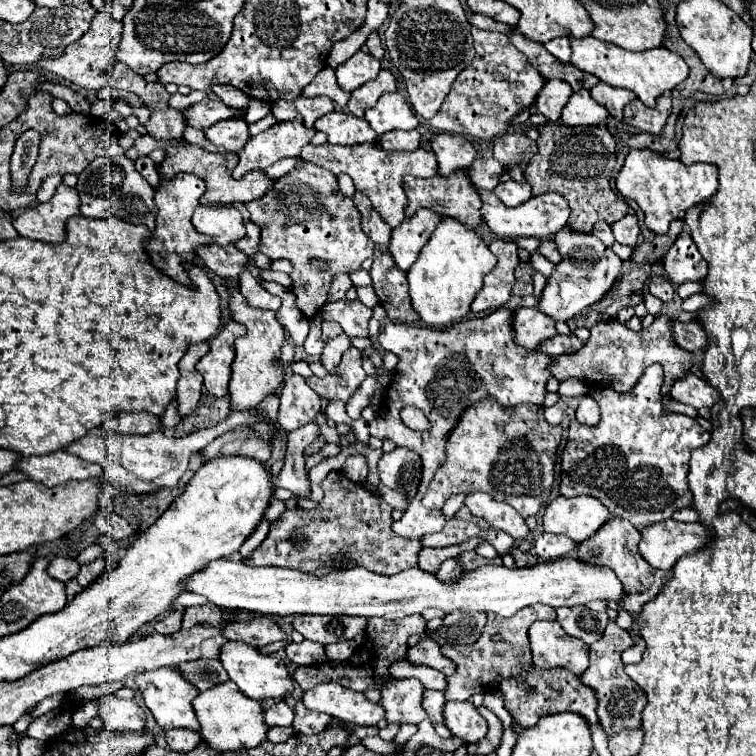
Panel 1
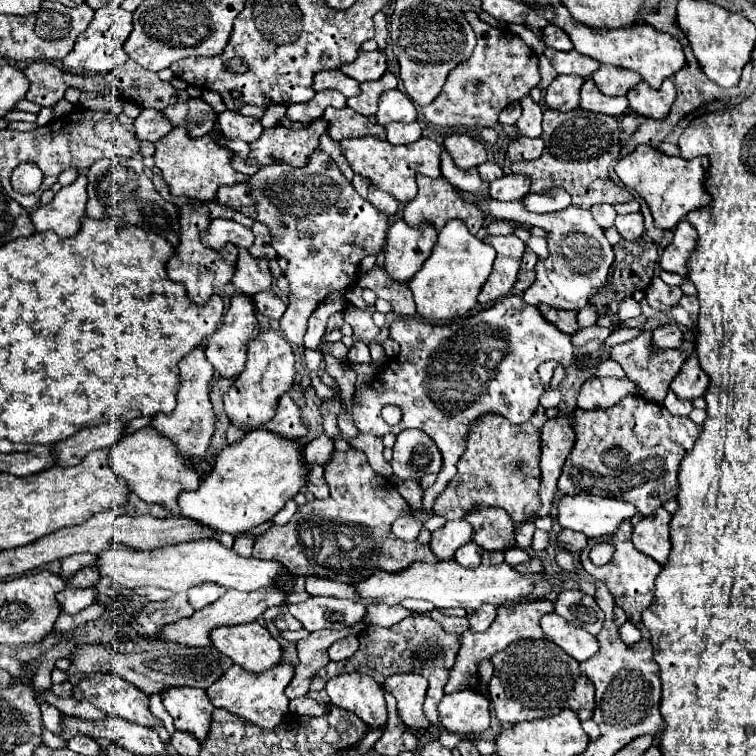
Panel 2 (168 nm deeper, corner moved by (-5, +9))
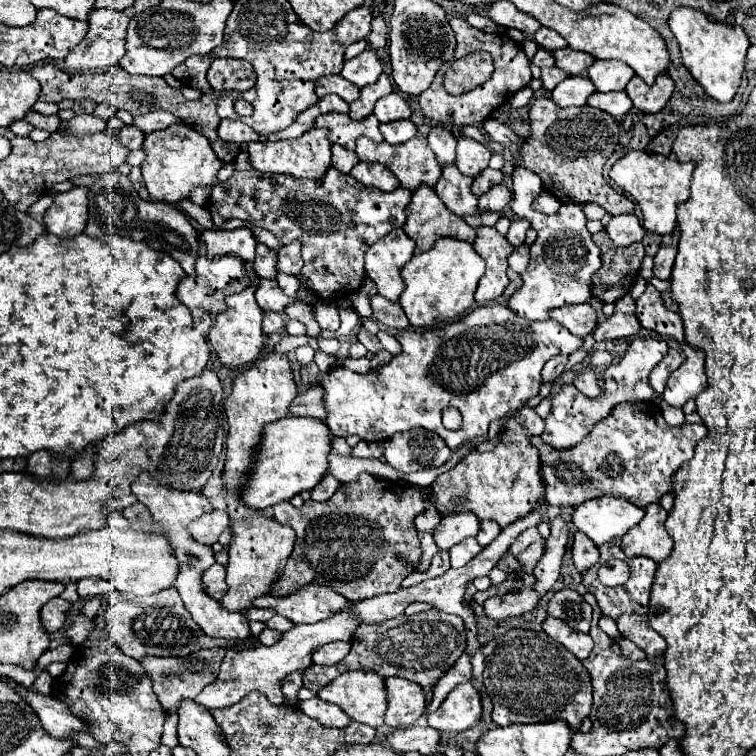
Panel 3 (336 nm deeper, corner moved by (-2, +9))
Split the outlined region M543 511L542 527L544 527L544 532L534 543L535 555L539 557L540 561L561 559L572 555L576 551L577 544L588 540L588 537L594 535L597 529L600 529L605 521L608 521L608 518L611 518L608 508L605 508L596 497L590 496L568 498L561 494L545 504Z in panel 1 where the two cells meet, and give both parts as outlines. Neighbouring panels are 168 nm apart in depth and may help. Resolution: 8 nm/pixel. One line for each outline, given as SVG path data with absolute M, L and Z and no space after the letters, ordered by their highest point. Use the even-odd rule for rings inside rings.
M559 495L543 507L544 532L569 537L577 544L588 540L597 529L611 518L608 508L596 497Z
M543 532L534 543L535 555L539 560L549 561L572 555L576 551L577 543L569 537Z

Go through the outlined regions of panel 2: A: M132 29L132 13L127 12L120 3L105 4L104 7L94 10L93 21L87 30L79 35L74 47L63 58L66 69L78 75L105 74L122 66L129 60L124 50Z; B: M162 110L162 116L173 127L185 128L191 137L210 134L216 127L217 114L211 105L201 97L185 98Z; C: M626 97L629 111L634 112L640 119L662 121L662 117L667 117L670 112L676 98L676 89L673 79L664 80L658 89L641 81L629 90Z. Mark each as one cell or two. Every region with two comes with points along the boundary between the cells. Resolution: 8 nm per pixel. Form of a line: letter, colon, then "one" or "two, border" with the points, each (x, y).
A: one
B: one
C: one

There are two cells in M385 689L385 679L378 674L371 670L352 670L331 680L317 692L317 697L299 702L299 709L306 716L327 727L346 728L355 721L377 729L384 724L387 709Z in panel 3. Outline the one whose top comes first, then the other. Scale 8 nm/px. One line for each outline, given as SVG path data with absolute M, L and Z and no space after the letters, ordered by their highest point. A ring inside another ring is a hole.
M352 670L344 672L331 680L317 693L317 698L325 702L331 702L345 712L351 720L366 724L377 729L384 724L384 717L387 709L387 696L385 693L385 679L378 676L371 670Z
M317 697L299 702L299 709L306 716L318 720L318 722L327 727L346 728L353 721L335 704L325 702Z

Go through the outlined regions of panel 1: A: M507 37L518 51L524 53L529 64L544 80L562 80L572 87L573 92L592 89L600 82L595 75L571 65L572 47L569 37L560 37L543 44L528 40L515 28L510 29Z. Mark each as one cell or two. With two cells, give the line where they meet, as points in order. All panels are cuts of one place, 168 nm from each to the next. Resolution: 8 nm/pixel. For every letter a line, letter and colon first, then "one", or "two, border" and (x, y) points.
A: two, border (544, 44), (543, 46), (549, 52), (563, 62), (569, 63)

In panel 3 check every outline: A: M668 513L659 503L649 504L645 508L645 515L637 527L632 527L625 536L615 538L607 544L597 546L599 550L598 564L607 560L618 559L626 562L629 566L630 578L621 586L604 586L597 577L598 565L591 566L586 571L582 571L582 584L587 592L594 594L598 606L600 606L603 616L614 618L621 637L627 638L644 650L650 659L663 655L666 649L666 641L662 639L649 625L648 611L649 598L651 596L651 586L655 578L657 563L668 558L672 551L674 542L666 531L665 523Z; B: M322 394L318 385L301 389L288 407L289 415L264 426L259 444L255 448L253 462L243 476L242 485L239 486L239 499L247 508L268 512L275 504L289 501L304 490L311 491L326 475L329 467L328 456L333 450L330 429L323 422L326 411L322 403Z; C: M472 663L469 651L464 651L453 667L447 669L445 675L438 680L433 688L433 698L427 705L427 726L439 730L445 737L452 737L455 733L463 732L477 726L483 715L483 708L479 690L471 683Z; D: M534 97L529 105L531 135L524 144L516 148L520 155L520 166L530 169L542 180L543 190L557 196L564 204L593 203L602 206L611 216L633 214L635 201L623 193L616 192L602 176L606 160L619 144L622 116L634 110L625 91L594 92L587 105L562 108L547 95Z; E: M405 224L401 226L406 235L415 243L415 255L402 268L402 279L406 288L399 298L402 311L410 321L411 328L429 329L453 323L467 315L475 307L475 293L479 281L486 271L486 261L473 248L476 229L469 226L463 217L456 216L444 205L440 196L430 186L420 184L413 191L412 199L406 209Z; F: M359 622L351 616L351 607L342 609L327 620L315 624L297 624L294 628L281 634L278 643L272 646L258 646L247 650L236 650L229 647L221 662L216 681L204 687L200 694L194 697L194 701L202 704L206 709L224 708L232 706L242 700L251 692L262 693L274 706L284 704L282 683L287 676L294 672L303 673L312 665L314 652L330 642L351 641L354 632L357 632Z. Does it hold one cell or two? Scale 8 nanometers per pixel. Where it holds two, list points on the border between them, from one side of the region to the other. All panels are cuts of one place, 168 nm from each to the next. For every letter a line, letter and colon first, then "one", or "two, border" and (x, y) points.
A: two, border (619, 539), (621, 550), (627, 556), (641, 555), (651, 558), (656, 563)
B: two, border (289, 415), (309, 416), (322, 420)
C: two, border (470, 681), (459, 683), (443, 699), (438, 707), (427, 714)
D: two, border (587, 105), (598, 107), (620, 120)
E: two, border (472, 243), (453, 236), (442, 236), (431, 247), (415, 255)
F: one

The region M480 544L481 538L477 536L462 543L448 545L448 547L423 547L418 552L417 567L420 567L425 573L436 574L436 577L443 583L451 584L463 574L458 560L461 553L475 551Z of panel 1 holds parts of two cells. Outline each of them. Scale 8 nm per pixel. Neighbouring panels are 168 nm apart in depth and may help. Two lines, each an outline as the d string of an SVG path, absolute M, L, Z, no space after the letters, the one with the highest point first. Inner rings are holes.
M479 536L472 537L462 543L448 545L442 548L423 547L418 552L417 567L420 567L425 573L437 573L440 565L447 559L459 558L461 553L475 551L476 547L481 544Z
M457 558L447 559L440 565L440 569L438 569L436 577L439 578L443 583L453 583L456 582L461 574L463 574L461 564L459 564L459 560Z

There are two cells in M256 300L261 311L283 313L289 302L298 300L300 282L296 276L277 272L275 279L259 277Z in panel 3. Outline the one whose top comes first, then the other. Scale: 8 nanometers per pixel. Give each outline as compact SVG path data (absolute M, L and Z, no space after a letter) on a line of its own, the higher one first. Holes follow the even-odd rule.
M277 272L277 276L275 278L278 281L280 288L284 291L284 293L292 298L292 301L298 300L298 292L300 292L300 282L296 276L291 276L288 274L282 274L282 272Z
M259 277L258 289L256 292L256 300L261 311L270 311L283 313L289 302L293 302L292 298L288 297L278 281L275 279L266 279Z

